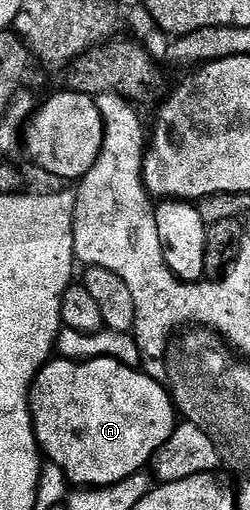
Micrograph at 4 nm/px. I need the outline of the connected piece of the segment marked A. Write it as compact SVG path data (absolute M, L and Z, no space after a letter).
M58 356L34 377L30 386L30 415L38 448L49 465L60 468L67 483L78 488L115 486L145 471L154 453L174 435L176 411L169 389L153 373L142 372L114 358L87 358L77 363Z

